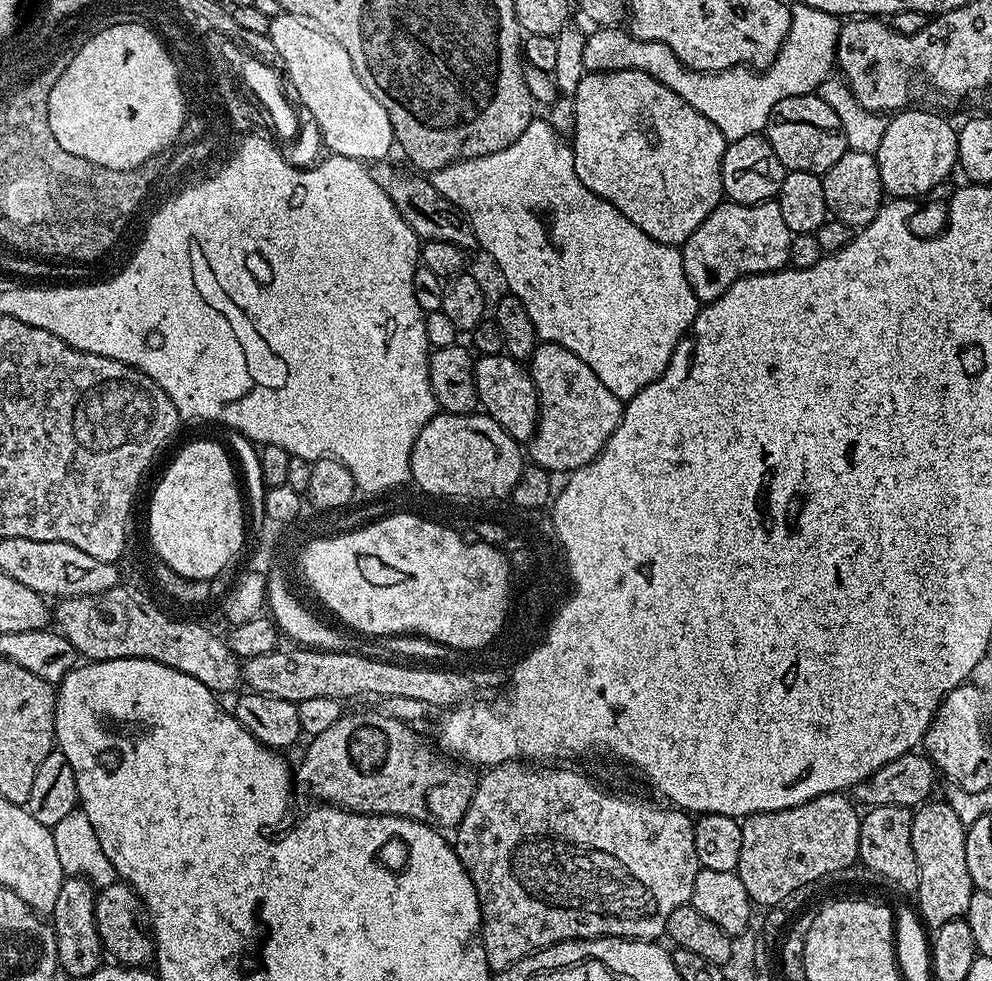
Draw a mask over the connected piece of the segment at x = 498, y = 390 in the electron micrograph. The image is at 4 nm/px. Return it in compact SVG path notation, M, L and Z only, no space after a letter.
M507 354L480 356L475 365L474 378L478 386L480 408L491 420L498 422L498 426L502 426L510 438L517 442L531 441L540 420L540 394L532 381L531 371L521 361L513 360Z

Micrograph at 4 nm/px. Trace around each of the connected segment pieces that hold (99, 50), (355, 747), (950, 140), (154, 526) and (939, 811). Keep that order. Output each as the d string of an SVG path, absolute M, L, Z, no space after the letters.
M112 28L102 38L91 40L88 48L74 57L72 68L64 72L64 80L54 82L48 98L50 129L64 150L80 152L81 158L91 158L106 166L129 168L144 155L157 151L160 144L169 145L181 139L180 133L186 127L181 123L181 96L177 93L172 64L160 52L160 44L144 28Z
M377 710L351 712L340 716L338 722L334 722L334 726L329 726L323 734L307 741L304 760L308 764L316 764L316 796L320 799L317 801L361 814L422 820L437 830L455 829L474 798L477 773L472 773L475 771L467 763L457 762L439 751L431 752L411 732L413 729L397 718L386 718Z
M912 106L907 110L901 110L887 121L885 134L879 143L875 154L878 162L878 174L882 178L882 186L885 193L892 198L917 198L916 196L928 196L934 190L934 186L945 183L949 179L952 168L958 164L958 135L955 127L951 128L936 112L923 112L920 106Z
M212 440L190 441L169 462L148 504L148 536L158 560L186 578L215 581L215 576L239 554L244 544L244 504L246 508L238 468L229 449L227 452Z
M925 802L913 811L910 838L918 858L918 890L914 894L914 900L920 903L918 915L935 930L946 922L967 917L974 889L966 867L966 825L947 802L932 803Z

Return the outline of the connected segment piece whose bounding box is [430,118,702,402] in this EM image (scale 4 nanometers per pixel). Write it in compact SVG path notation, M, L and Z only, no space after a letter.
M533 118L528 123L526 130L506 150L498 150L494 154L486 154L478 158L460 160L457 164L448 164L442 170L431 173L430 179L435 184L438 194L450 198L454 203L459 204L460 208L469 216L474 218L478 233L478 244L482 249L485 248L490 255L496 259L496 264L500 267L500 272L504 275L504 280L508 283L507 291L520 299L522 306L526 306L526 314L530 314L530 322L534 322L534 330L541 341L557 344L570 354L582 358L598 378L602 378L602 386L610 390L622 402L627 402L634 398L646 386L650 386L666 370L678 342L683 340L688 334L688 329L692 327L694 318L699 314L702 301L696 297L690 282L686 278L684 269L684 253L677 245L663 244L650 234L638 230L626 214L622 214L610 202L598 198L578 178L574 170L574 154L572 153L571 143L561 133L556 131L547 119Z

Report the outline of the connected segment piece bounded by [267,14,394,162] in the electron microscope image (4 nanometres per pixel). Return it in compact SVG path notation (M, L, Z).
M281 14L281 15L272 17L272 25L270 26L270 30L268 31L267 39L269 41L272 40L273 50L276 51L278 55L280 55L280 60L282 63L284 63L285 70L288 71L288 76L286 74L287 83L290 85L290 88L291 88L290 83L292 83L292 88L294 91L296 91L297 98L300 99L302 103L304 103L304 108L306 111L308 111L308 112L306 112L307 115L311 118L311 120L313 120L314 122L316 122L318 124L318 130L321 132L321 138L323 140L323 147L325 149L327 149L327 151L329 153L331 153L331 155L345 156L346 158L350 158L351 160L359 160L361 162L383 161L385 159L385 157L387 157L384 155L386 155L387 152L391 150L391 148L394 148L394 137L392 134L392 127L390 126L390 114L386 114L386 110L382 110L382 105L380 105L380 103L378 102L378 98L374 98L374 94L370 94L370 90L366 90L366 86L362 86L362 78L358 78L358 74L356 73L356 71L354 70L354 66L350 62L350 54L346 54L346 50L342 47L342 45L337 40L335 40L334 37L327 36L327 34L325 32L321 32L319 28L313 26L311 23L309 23L309 21L307 21L299 16L289 16L287 14Z

